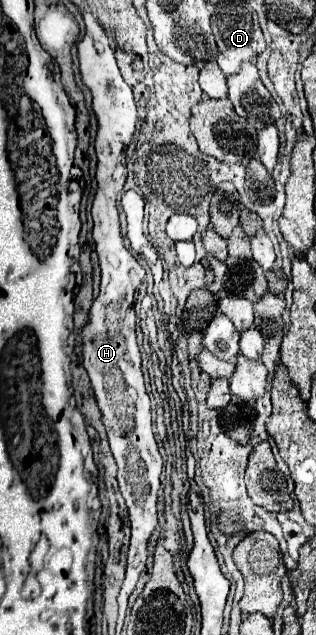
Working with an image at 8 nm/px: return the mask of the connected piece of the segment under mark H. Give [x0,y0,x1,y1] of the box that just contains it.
[78,20,162,618]

